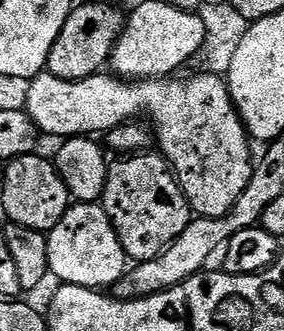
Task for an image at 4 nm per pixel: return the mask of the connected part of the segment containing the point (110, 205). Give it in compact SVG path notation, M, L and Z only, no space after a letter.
M136 152L131 156L121 157L108 167L108 179L105 181L105 190L102 205L106 216L114 224L114 232L122 244L124 253L133 263L149 262L171 246L176 239L186 232L186 228L193 220L193 212L188 206L186 196L169 167L164 155L159 152Z

